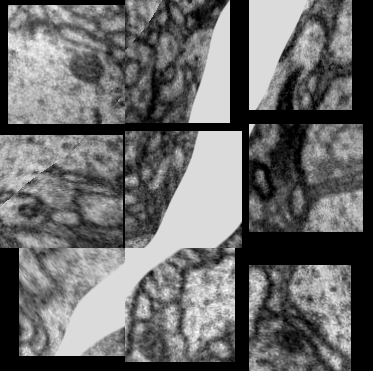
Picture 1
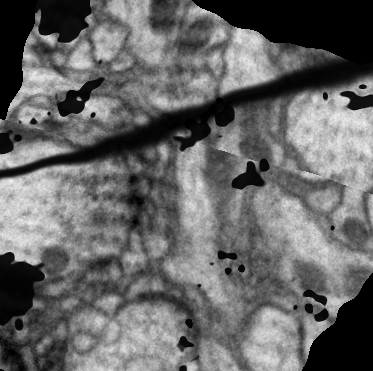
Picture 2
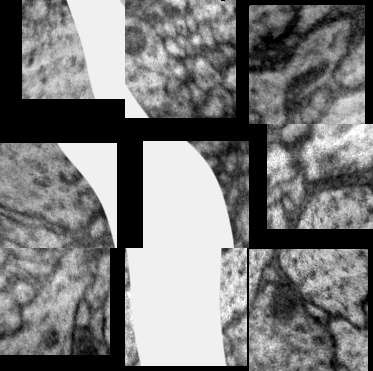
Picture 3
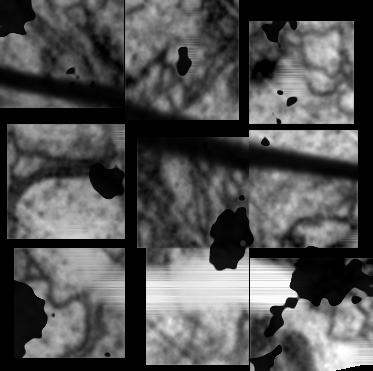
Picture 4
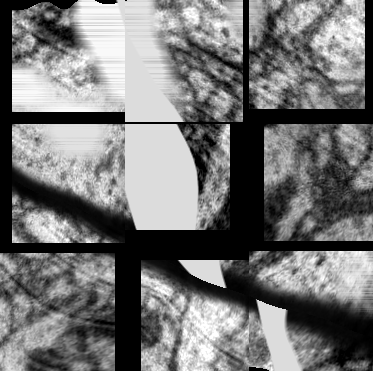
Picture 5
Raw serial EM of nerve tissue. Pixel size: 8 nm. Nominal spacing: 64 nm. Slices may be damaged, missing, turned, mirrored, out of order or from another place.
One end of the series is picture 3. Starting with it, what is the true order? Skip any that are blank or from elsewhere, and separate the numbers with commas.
3, 1, 4, 2, 5

